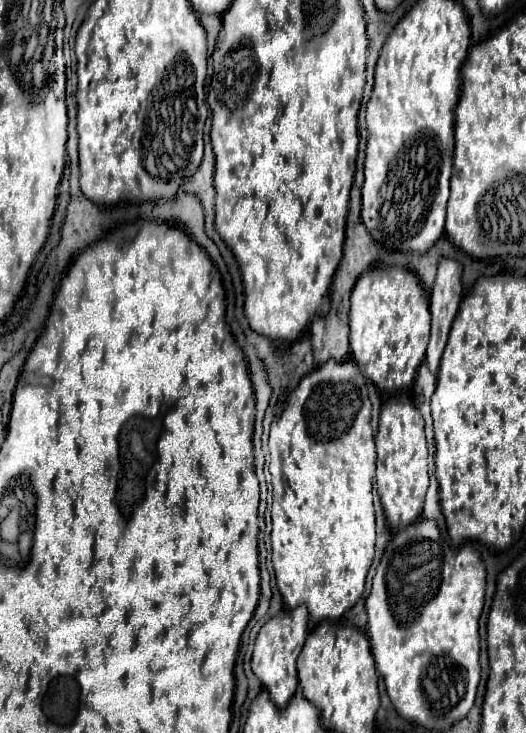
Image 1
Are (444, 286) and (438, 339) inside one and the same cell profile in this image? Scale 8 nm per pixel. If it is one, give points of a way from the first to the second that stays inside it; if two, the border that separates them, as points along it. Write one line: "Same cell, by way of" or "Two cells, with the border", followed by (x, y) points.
Same cell, by way of (446, 297), (436, 310)

